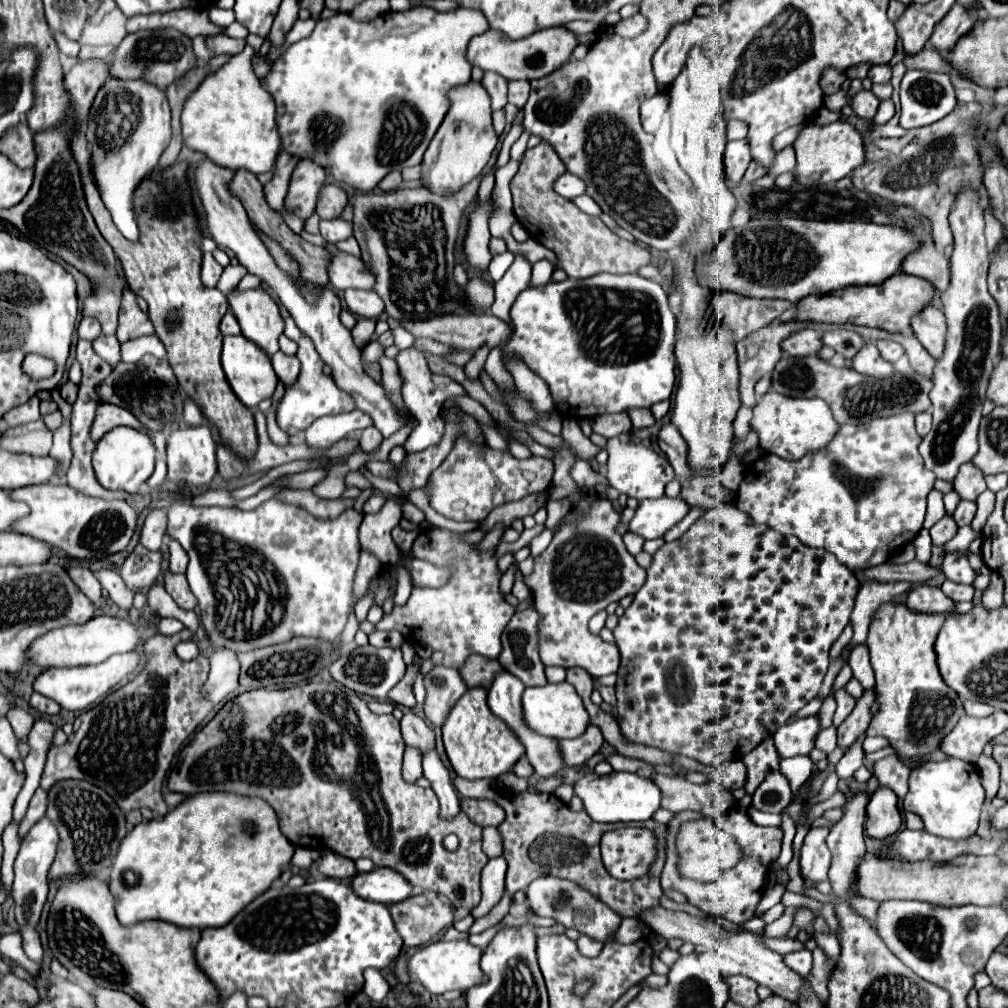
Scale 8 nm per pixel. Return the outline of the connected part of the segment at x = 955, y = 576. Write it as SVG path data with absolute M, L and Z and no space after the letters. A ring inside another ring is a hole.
M958 552L946 554L942 568L944 568L944 576L952 582L958 582L958 584L972 584L974 576L976 576L976 572L968 564L968 558Z

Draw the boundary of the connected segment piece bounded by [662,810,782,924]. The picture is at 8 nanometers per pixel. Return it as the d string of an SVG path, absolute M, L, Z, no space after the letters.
M732 810L732 812L726 812L726 814L720 814L714 822L720 830L728 832L734 836L738 848L744 852L740 862L726 870L722 874L722 880L720 882L698 882L698 880L690 880L690 878L684 878L680 872L678 872L678 850L674 848L676 846L676 834L680 832L680 826L688 820L698 820L702 818L702 814L698 812L680 812L674 816L674 820L668 824L668 838L666 838L666 844L668 844L668 856L666 856L666 864L664 864L664 870L662 870L662 888L664 890L680 890L682 894L686 894L688 902L694 904L696 908L700 908L702 912L706 914L712 914L712 916L720 916L720 918L726 918L734 924L744 924L746 920L754 918L756 916L756 906L758 902L762 900L762 894L764 894L764 882L766 882L766 874L770 872L770 866L772 862L778 858L780 854L780 840L782 840L782 832L778 828L764 828L764 826L758 826L754 824L746 814L740 814L738 810Z

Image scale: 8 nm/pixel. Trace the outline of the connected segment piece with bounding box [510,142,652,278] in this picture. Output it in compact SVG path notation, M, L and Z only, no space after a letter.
M540 142L536 148L530 148L520 164L518 174L514 176L510 188L512 188L512 196L514 196L514 214L516 218L522 222L522 226L526 228L526 232L538 240L542 246L546 246L548 250L552 250L558 258L558 268L562 268L570 278L590 278L594 274L602 274L602 272L610 272L610 274L636 274L638 268L648 266L652 262L650 250L644 248L640 242L628 242L618 238L600 218L584 214L578 206L572 204L572 200L562 200L562 196L558 196L552 188L554 180L566 172L566 166L562 164L562 160L558 158L558 154L554 152L554 148L550 148L550 144Z

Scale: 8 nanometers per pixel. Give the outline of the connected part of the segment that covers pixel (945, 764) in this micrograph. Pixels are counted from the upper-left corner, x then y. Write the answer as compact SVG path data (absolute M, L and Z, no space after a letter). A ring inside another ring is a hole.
M946 758L942 762L928 762L910 774L910 792L904 798L904 810L914 812L924 820L924 828L930 834L942 838L966 838L978 830L980 814L984 802L984 788L980 784L980 774L974 764Z

